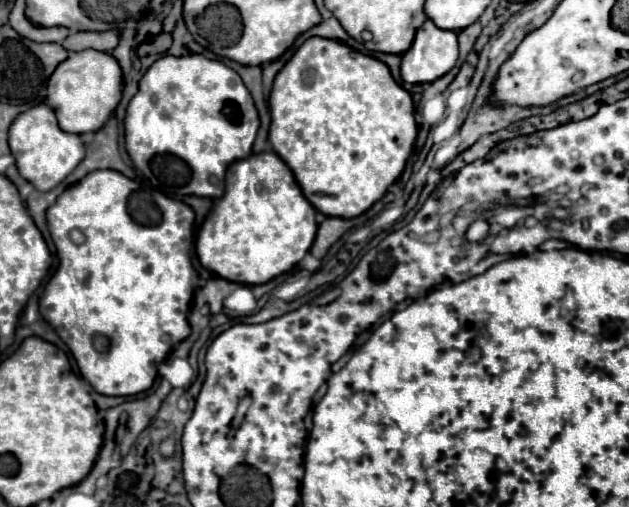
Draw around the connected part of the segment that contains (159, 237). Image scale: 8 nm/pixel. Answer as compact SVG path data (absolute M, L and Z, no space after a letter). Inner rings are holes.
M115 170L89 172L83 180L69 186L57 198L57 202L47 210L47 222L49 222L49 228L51 228L51 238L53 238L53 242L57 246L57 254L59 254L59 270L55 272L55 276L47 284L45 296L41 298L39 312L55 328L55 332L63 338L63 342L71 348L71 352L73 352L73 356L77 360L81 376L85 376L85 380L99 394L105 394L105 396L133 396L133 394L149 390L153 386L153 382L155 382L155 376L157 376L157 364L167 358L167 354L177 346L177 342L181 342L181 340L185 340L189 336L187 314L191 309L193 294L197 288L203 287L207 282L200 277L197 270L197 264L201 265L199 259L193 260L191 258L193 253L197 255L193 239L193 220L195 220L195 214L187 204L171 200L167 196L161 196L161 200L157 202L153 194L143 194L143 190L141 190L141 186L137 182L133 182L131 178L127 178L127 176L123 176L121 172L115 172ZM95 334L111 338L111 348L107 352L97 352L93 348L93 336Z

